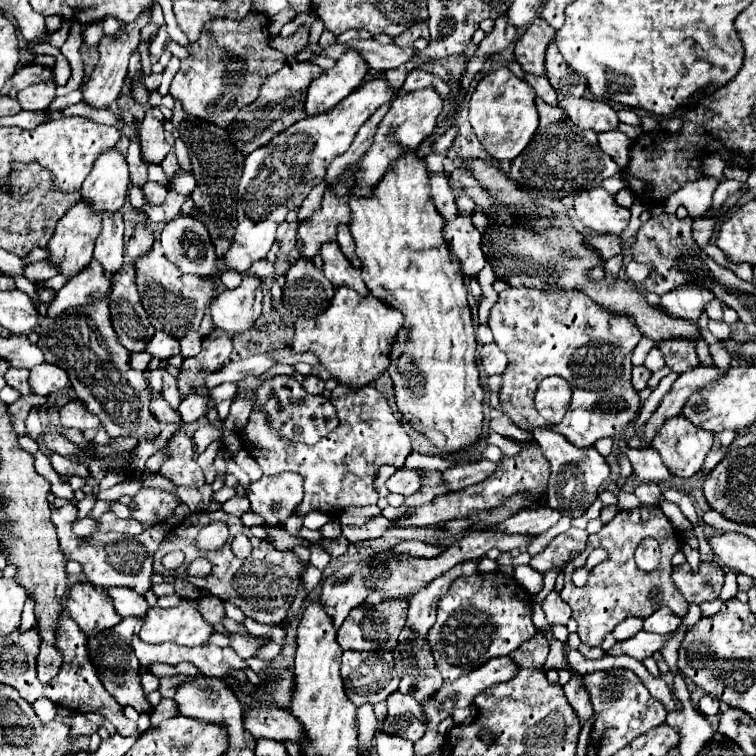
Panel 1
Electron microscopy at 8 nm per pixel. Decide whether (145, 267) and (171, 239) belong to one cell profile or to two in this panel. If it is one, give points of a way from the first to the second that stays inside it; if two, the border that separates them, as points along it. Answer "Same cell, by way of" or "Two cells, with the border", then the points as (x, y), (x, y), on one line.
Two cells, with the border (158, 239), (161, 242), (165, 259), (170, 260), (172, 264), (175, 264), (186, 274), (197, 274), (201, 277), (207, 277)

